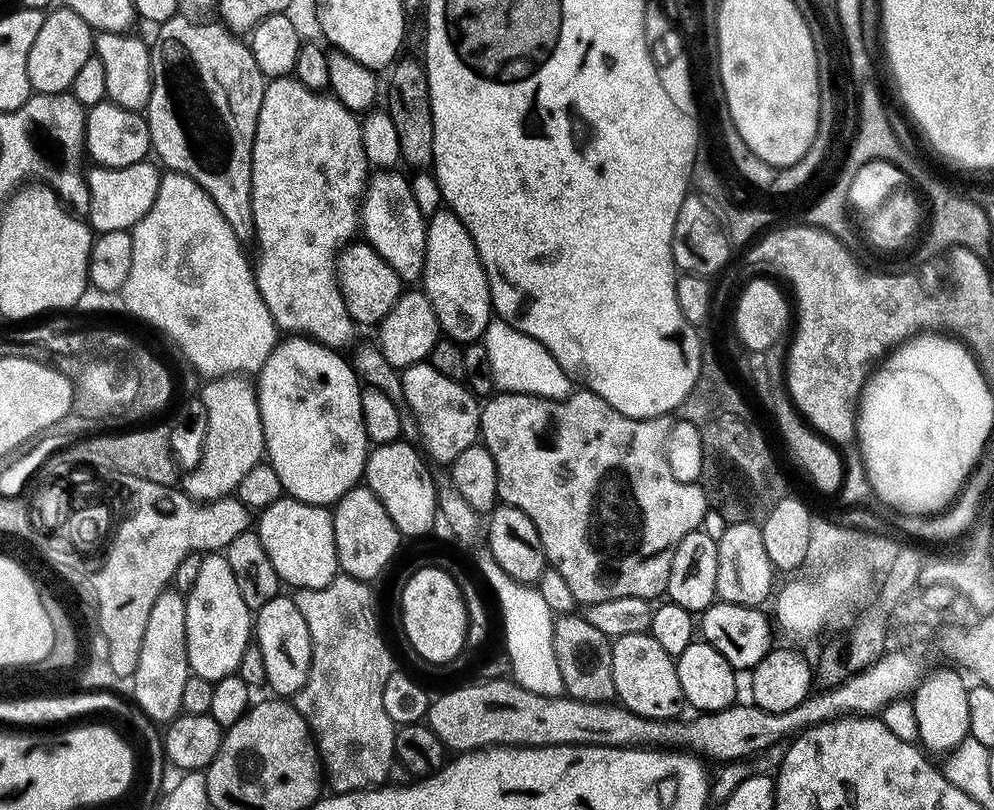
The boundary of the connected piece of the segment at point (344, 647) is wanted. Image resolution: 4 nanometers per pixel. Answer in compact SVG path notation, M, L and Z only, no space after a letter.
M338 574L326 586L294 592L312 643L308 677L294 703L312 731L327 787L329 784L333 793L381 787L396 760L398 726L382 706L382 686L386 686L394 664L391 650L380 637L368 588L363 580Z

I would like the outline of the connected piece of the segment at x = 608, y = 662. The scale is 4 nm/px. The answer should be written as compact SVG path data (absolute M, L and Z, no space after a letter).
M583 614L557 615L552 622L554 658L558 658L558 670L562 670L562 682L567 695L582 702L607 704L616 700L614 670L612 669L612 640L602 630L590 626Z

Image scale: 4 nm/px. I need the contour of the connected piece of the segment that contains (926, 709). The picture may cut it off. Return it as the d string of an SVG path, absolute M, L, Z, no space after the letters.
M953 667L950 668L936 668L933 672L931 669L916 685L916 691L910 696L916 719L916 735L919 743L929 753L947 754L970 735L970 702L968 701L970 688L969 685L964 685L962 678L964 676Z

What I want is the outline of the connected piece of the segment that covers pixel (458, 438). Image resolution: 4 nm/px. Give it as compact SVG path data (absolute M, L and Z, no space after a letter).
M429 362L412 364L403 369L401 376L404 376L400 380L400 388L404 391L402 400L409 404L417 419L418 440L420 444L424 443L427 459L437 460L436 464L440 466L451 466L462 450L477 443L481 409L477 397L463 383L451 380Z

